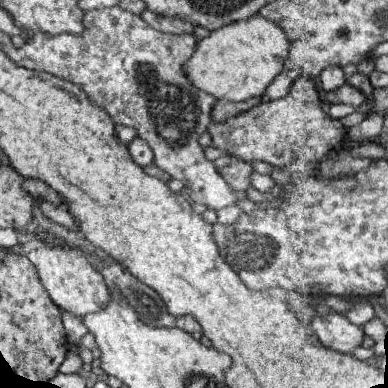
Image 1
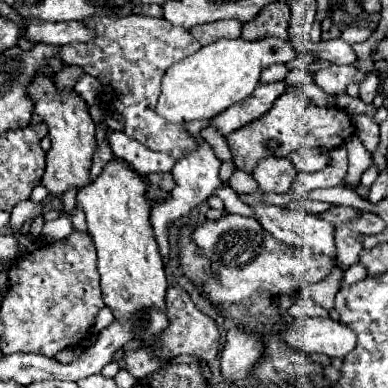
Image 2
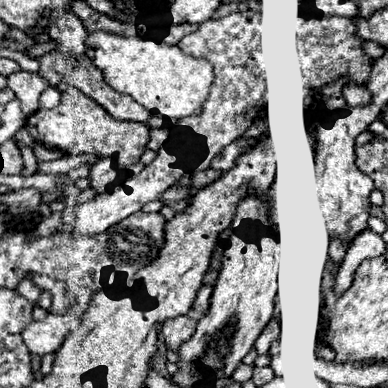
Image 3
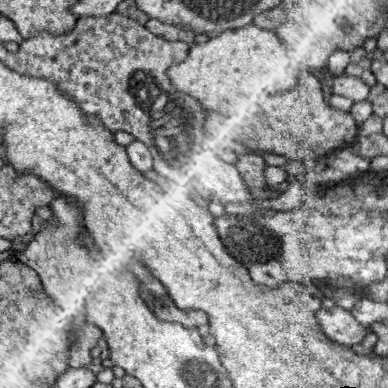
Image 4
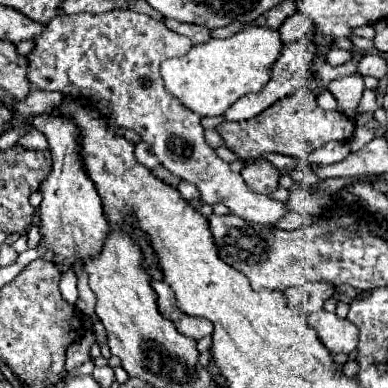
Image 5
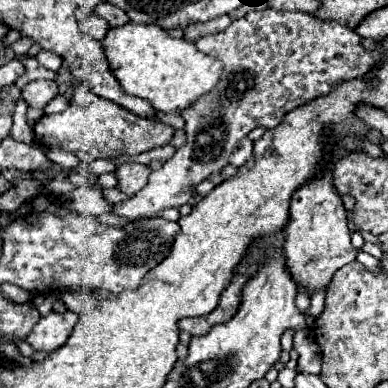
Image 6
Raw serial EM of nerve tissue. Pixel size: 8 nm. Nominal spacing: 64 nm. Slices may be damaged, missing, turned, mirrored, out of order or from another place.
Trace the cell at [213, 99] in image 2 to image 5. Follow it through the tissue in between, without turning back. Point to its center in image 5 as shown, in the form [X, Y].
[212, 77]

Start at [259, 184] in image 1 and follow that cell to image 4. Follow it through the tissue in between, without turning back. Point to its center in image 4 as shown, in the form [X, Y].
[274, 176]

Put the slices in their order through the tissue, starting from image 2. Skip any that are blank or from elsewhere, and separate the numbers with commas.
2, 3, 5, 6, 4, 1

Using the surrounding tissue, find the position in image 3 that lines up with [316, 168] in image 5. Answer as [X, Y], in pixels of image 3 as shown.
[61, 168]

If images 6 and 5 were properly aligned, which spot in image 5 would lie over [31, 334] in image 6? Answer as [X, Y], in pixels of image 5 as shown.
[356, 334]

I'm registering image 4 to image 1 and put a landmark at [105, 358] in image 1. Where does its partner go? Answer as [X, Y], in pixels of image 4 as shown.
[109, 352]

